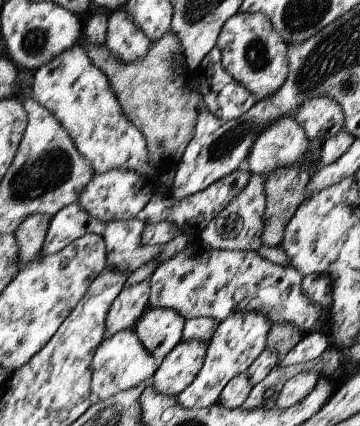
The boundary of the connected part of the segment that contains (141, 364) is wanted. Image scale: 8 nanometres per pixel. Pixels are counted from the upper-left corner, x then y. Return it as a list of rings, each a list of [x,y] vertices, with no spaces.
[[[124,329],[108,339],[103,339],[100,347],[92,357],[91,392],[100,400],[111,398],[112,395],[127,389],[132,389],[142,382],[149,382],[159,367],[151,352],[144,347],[143,342],[133,329]]]

